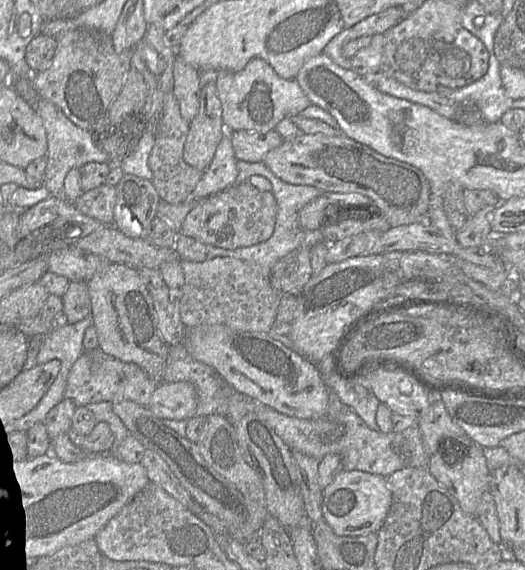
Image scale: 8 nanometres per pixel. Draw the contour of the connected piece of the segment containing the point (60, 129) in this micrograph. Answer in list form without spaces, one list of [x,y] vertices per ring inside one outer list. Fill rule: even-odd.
[[[38,97],[35,111],[42,119],[48,141],[47,154],[44,158],[47,167],[43,186],[52,196],[64,198],[64,179],[72,168],[81,167],[88,162],[106,163],[106,157],[104,151],[94,142],[92,134],[71,122],[51,101]]]

